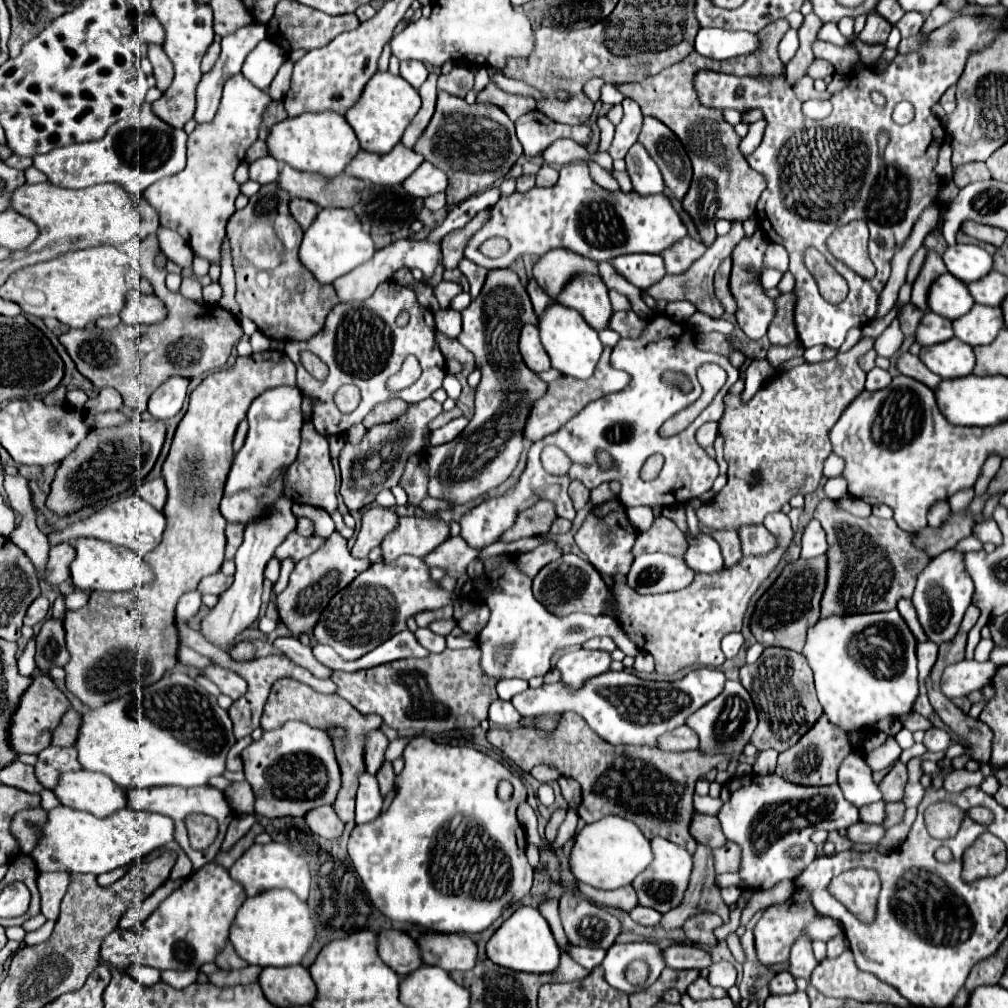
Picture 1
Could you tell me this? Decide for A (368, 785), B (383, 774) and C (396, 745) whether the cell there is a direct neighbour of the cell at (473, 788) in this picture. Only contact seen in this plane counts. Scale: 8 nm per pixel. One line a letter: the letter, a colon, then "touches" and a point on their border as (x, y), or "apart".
A: touches (368, 821)
B: touches (394, 782)
C: touches (405, 747)

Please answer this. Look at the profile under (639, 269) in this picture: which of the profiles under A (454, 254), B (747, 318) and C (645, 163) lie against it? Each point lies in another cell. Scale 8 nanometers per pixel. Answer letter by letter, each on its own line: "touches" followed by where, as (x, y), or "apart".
A: apart
B: apart
C: apart

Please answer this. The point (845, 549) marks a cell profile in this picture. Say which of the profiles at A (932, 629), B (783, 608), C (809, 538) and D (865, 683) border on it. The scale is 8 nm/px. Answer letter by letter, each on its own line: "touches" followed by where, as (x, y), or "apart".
A: touches (917, 576)
B: touches (825, 585)
C: touches (825, 533)
D: touches (858, 613)

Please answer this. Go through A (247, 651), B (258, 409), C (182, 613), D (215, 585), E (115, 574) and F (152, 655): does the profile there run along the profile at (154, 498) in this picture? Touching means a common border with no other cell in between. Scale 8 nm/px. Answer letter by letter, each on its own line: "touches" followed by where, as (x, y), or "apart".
A: apart
B: apart
C: apart
D: apart
E: apart
F: touches (166, 492)

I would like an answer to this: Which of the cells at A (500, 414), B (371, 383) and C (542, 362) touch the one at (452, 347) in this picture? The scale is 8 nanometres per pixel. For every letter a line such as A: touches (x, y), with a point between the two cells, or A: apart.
A: touches (467, 349)
B: touches (438, 345)
C: apart

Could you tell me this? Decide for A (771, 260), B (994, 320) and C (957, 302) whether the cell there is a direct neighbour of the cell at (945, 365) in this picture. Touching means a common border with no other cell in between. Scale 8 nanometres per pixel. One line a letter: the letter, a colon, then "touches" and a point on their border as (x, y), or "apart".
A: apart
B: touches (963, 341)
C: apart

